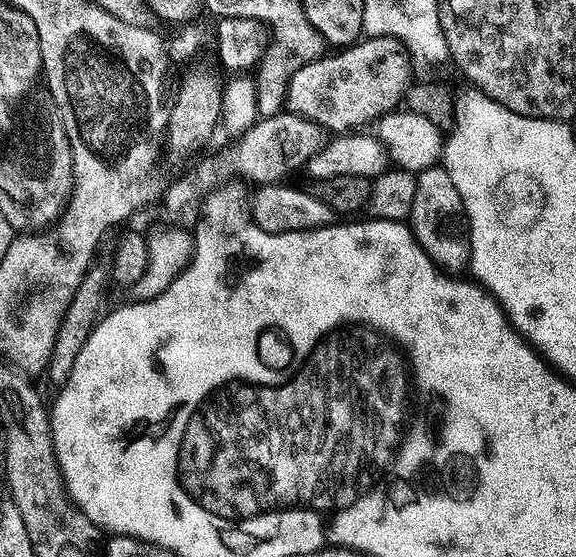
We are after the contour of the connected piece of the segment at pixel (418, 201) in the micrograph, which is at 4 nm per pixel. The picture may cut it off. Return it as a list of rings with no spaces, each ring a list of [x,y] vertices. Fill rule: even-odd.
[[[442,167],[423,169],[415,178],[417,191],[413,195],[413,211],[409,218],[412,235],[429,255],[429,259],[448,275],[463,275],[471,264],[471,227],[463,200],[453,179]]]

